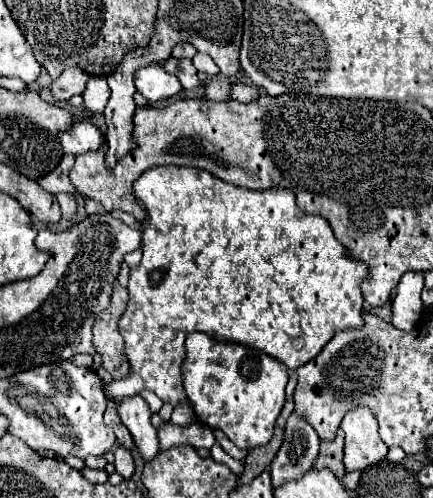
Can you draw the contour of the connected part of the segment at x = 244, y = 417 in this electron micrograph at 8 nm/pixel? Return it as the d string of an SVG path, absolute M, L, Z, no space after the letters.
M206 332L186 336L186 358L182 362L182 382L196 418L212 430L222 430L238 448L268 444L276 418L284 406L288 368L276 358L250 346L222 342Z

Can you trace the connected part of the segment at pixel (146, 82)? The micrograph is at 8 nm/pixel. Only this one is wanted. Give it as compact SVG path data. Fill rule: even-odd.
M154 64L136 70L134 84L136 84L138 92L150 104L168 100L182 90L182 84L178 82L178 78L174 74L168 74L168 72L164 72L162 66L154 66Z

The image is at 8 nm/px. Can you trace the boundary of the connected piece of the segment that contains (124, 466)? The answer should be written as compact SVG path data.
M118 446L114 452L114 466L116 466L116 474L120 474L124 480L132 478L134 460L132 460L132 454L128 450L124 450L122 446Z

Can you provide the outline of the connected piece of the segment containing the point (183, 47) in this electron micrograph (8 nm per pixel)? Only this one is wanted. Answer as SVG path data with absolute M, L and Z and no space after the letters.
M176 44L172 50L174 58L194 58L196 56L196 48L192 44Z

